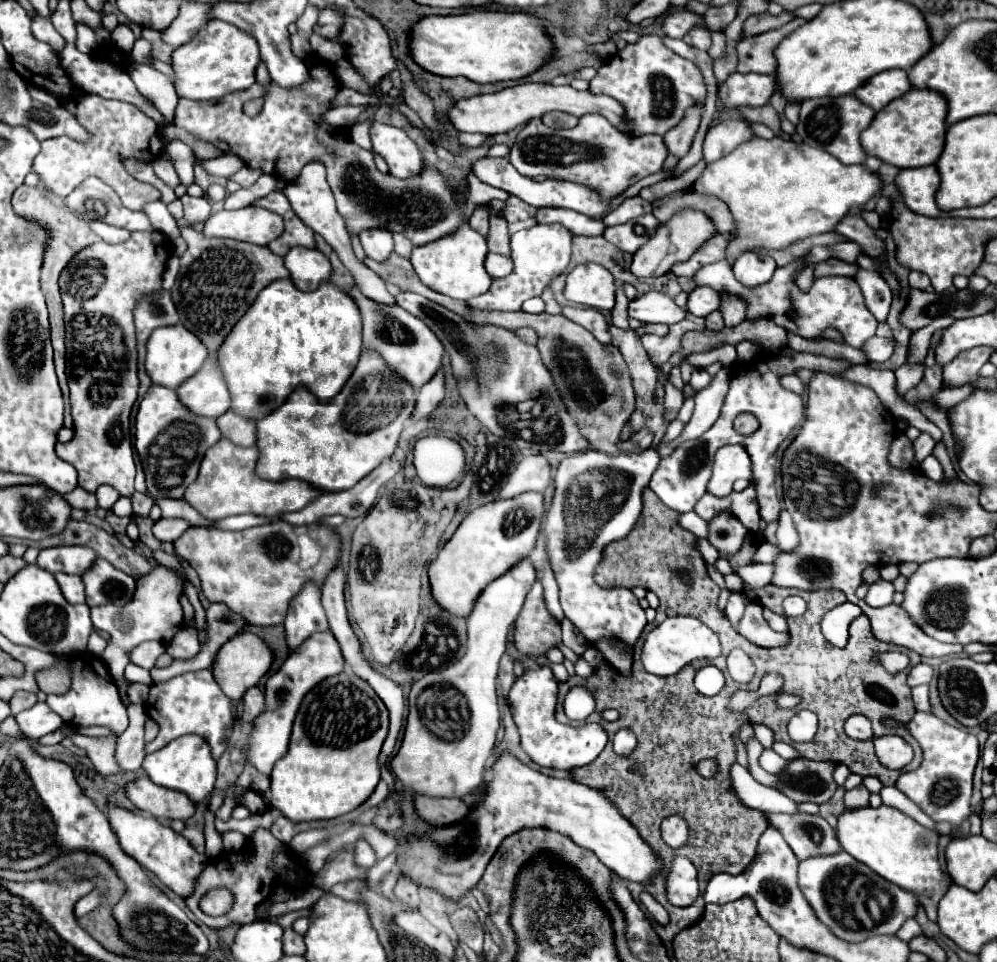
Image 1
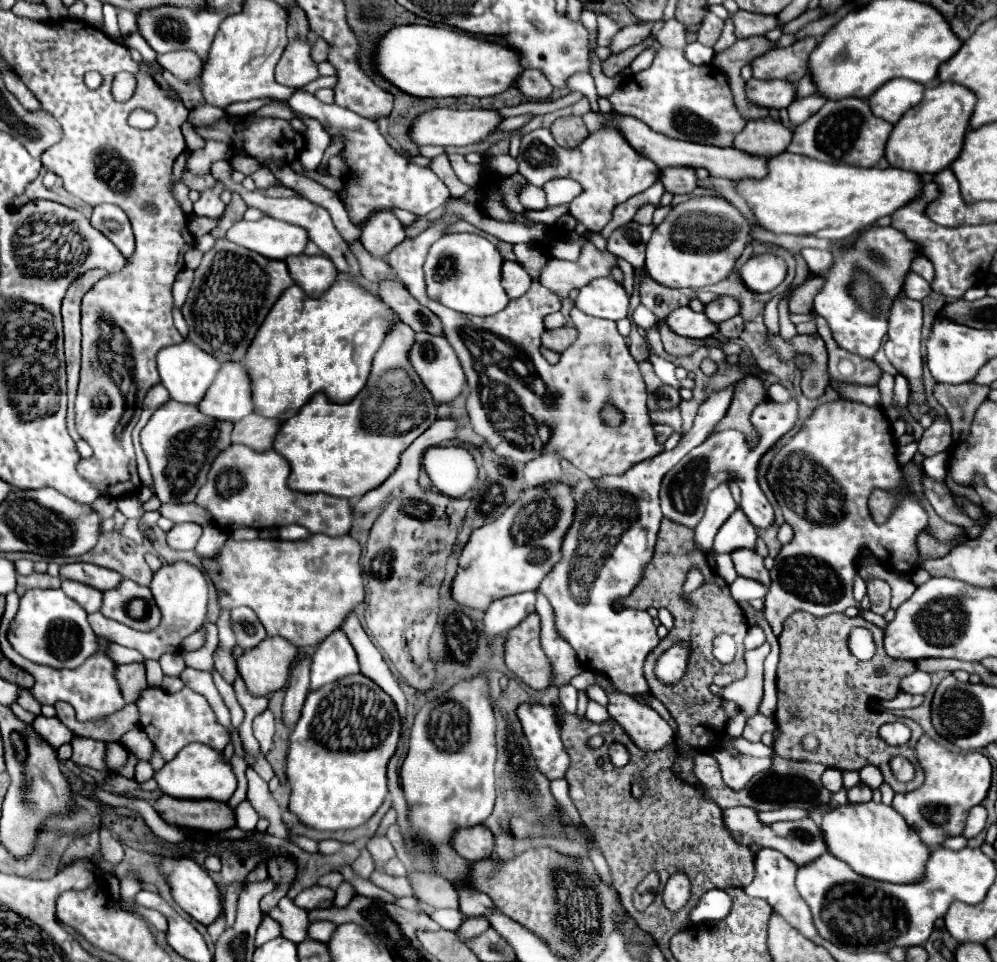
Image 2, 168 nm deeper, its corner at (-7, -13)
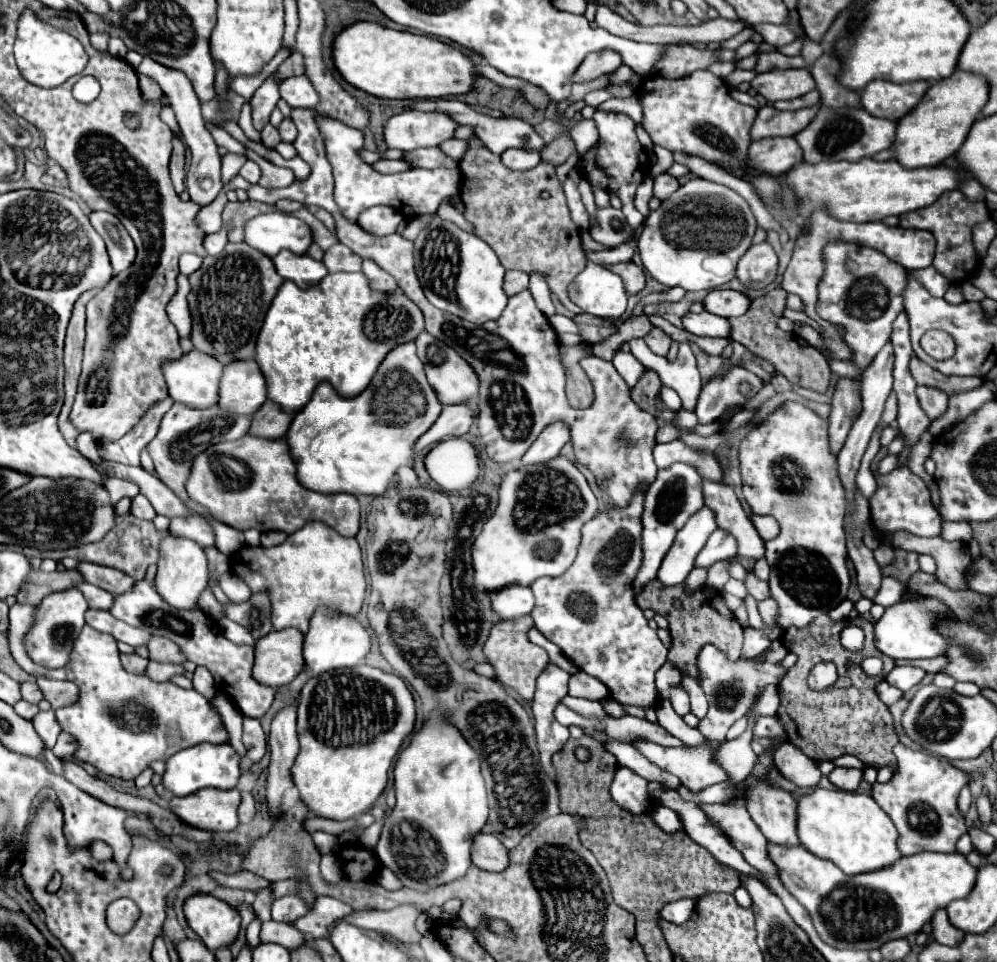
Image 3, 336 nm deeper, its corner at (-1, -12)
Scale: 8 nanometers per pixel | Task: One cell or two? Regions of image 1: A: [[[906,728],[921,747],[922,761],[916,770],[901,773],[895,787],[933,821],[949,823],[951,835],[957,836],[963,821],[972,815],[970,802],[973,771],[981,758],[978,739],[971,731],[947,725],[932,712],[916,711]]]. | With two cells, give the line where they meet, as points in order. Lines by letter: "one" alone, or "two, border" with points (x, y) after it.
A: one

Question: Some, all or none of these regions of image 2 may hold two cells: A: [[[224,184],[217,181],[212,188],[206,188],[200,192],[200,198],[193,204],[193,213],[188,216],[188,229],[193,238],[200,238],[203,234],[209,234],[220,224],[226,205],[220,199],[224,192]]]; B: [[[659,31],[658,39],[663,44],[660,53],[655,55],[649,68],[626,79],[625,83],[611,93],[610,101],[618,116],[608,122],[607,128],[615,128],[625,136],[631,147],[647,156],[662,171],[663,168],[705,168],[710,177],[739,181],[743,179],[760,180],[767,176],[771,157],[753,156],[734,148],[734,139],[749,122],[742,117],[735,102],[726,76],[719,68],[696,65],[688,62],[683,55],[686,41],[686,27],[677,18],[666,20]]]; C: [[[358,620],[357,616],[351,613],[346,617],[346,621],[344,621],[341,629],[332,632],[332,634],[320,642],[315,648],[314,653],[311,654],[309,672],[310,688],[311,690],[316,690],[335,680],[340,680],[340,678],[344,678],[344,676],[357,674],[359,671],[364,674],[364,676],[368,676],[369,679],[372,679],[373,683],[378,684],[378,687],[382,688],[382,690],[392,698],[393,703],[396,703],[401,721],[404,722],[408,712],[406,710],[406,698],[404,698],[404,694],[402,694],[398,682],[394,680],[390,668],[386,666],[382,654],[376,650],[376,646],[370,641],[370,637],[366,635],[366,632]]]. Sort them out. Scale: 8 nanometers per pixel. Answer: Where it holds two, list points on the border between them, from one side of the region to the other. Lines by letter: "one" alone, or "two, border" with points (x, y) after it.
A: two, border (192, 214), (213, 218), (220, 214), (222, 215)
B: two, border (618, 115), (638, 117), (653, 131), (672, 138), (733, 147)
C: two, border (340, 629), (345, 633), (355, 651), (359, 671)

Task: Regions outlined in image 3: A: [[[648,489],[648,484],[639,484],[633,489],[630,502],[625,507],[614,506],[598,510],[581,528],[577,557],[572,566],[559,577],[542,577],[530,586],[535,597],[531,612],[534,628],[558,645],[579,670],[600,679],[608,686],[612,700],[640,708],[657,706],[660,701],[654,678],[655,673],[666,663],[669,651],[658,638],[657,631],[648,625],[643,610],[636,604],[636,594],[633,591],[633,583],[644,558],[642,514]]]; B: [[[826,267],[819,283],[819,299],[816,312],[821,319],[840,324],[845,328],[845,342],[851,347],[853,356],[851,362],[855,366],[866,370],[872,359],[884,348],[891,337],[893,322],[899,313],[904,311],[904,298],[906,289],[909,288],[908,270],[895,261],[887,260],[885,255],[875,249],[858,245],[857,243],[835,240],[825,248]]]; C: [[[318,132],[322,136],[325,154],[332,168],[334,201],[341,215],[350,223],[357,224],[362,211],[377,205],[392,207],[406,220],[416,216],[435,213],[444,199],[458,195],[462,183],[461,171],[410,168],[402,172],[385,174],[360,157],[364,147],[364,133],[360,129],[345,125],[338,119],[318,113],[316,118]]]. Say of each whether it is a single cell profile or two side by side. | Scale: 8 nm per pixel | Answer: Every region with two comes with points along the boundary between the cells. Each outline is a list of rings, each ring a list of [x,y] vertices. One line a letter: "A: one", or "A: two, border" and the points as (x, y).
A: one
B: one
C: one

